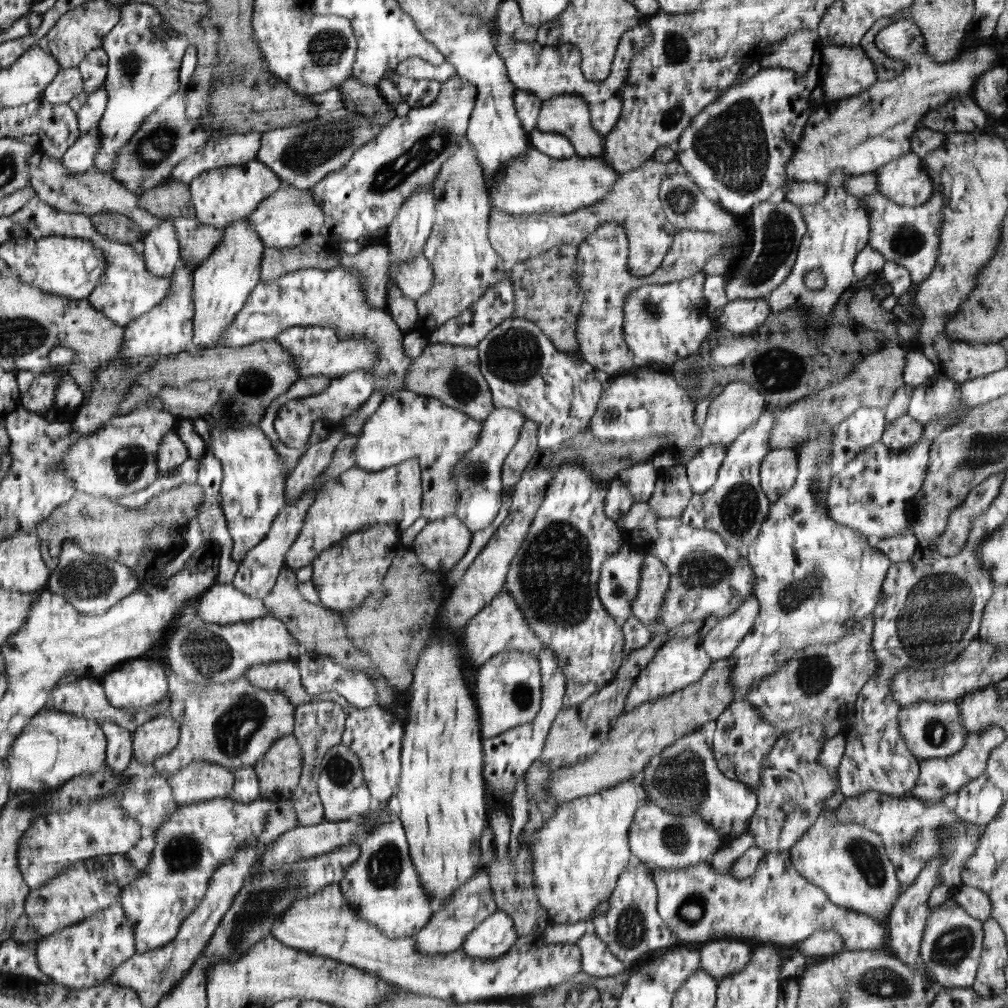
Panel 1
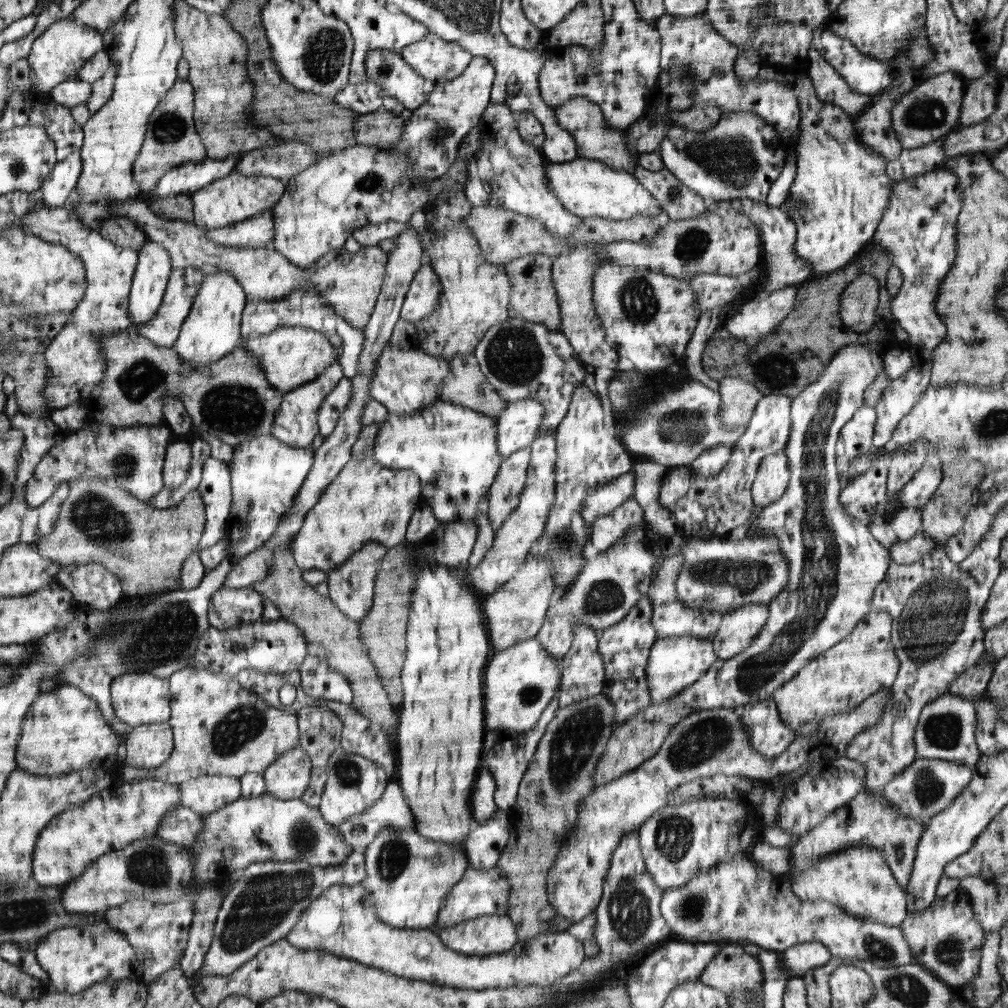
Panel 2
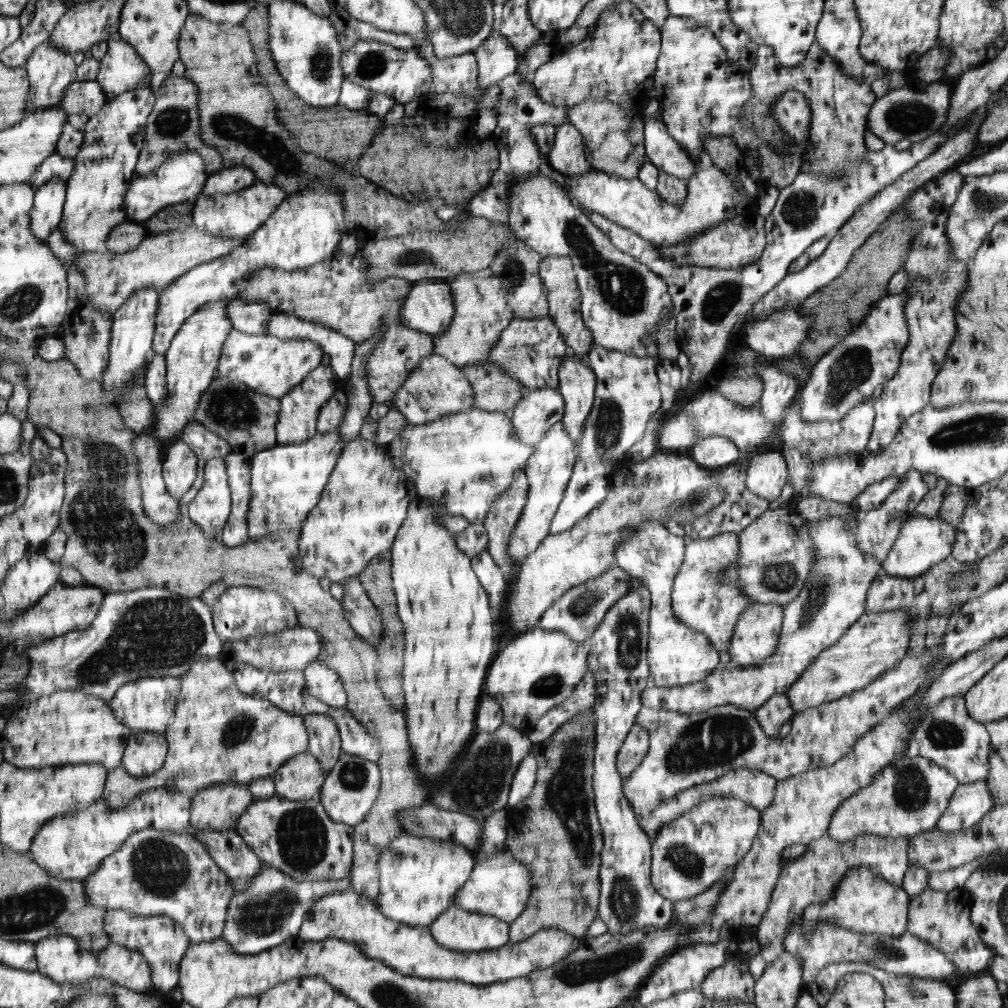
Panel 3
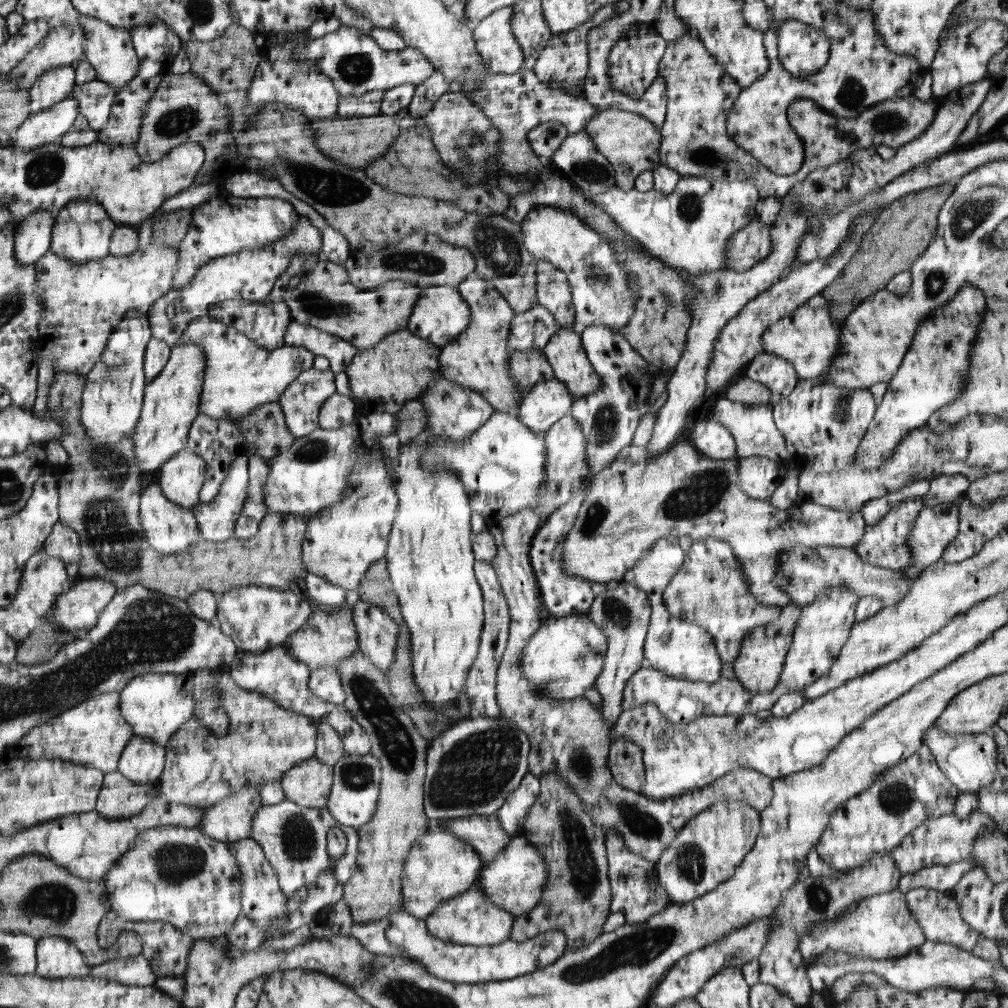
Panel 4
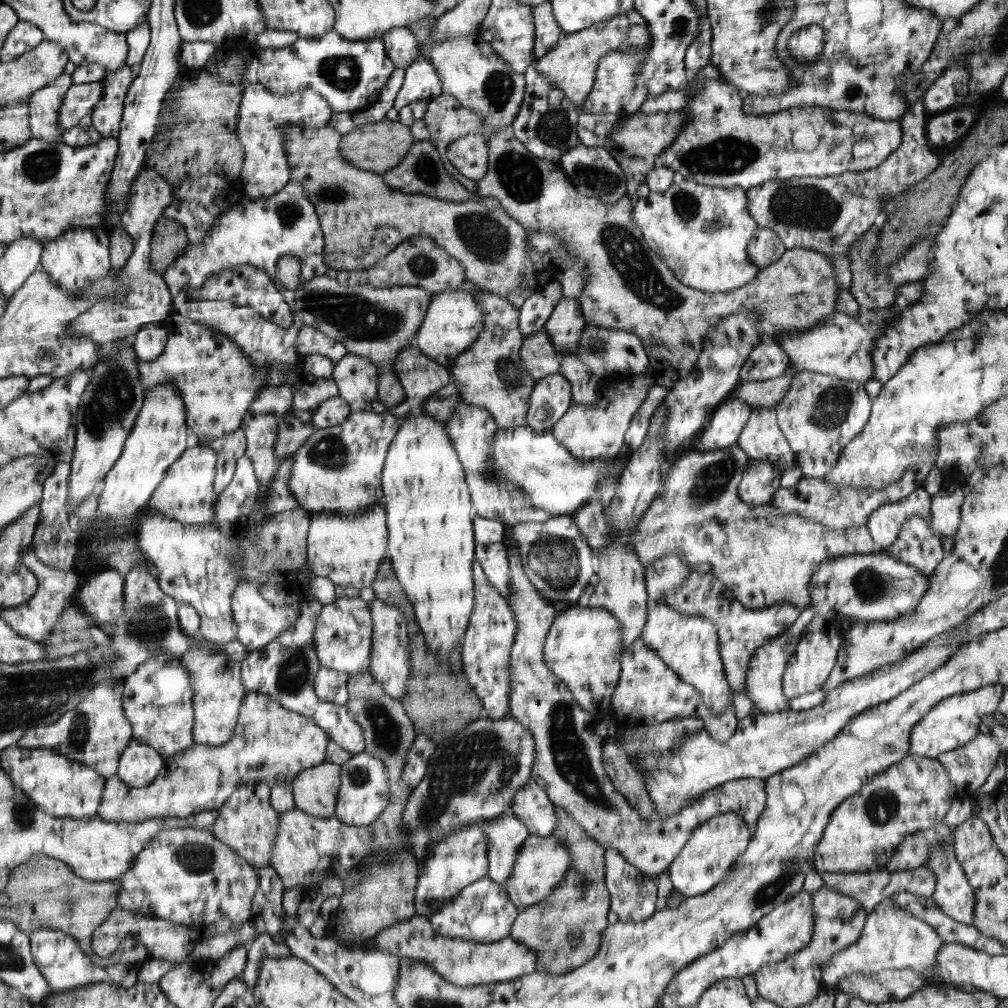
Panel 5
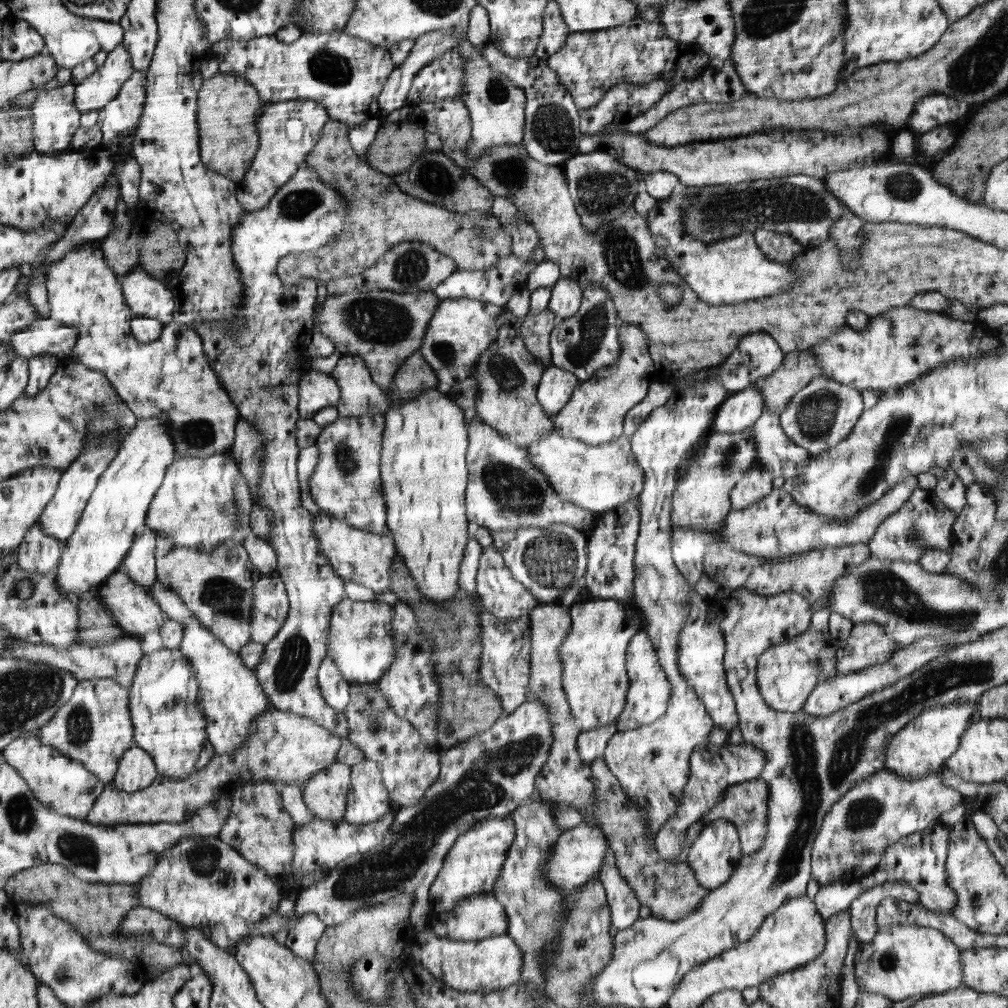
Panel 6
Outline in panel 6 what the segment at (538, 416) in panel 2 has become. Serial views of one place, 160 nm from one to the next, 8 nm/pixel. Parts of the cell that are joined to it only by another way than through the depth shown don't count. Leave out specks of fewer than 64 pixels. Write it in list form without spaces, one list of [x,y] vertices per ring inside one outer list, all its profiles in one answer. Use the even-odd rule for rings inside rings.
[[[551,365],[544,370],[536,388],[536,400],[547,418],[551,419],[561,411],[571,399],[572,392],[578,384],[577,377],[564,369]]]

